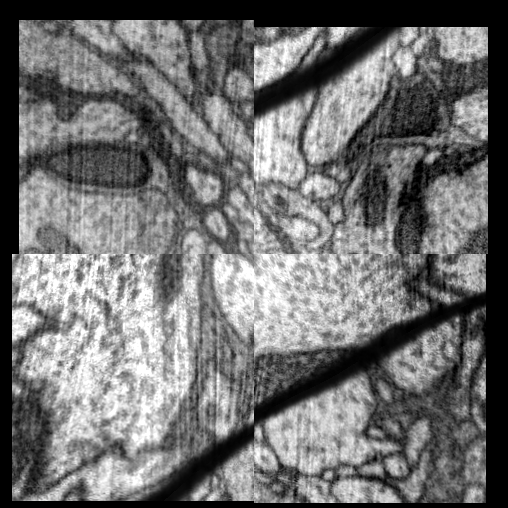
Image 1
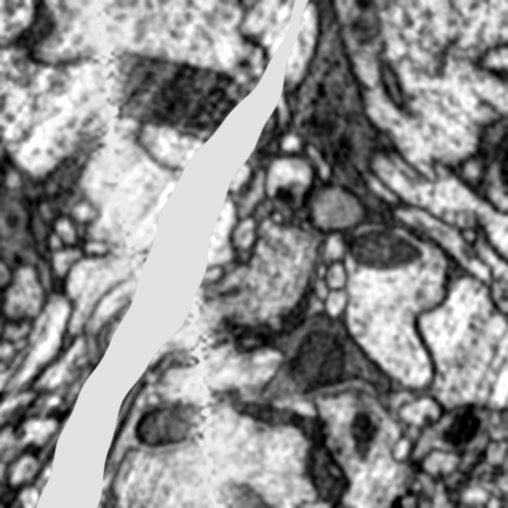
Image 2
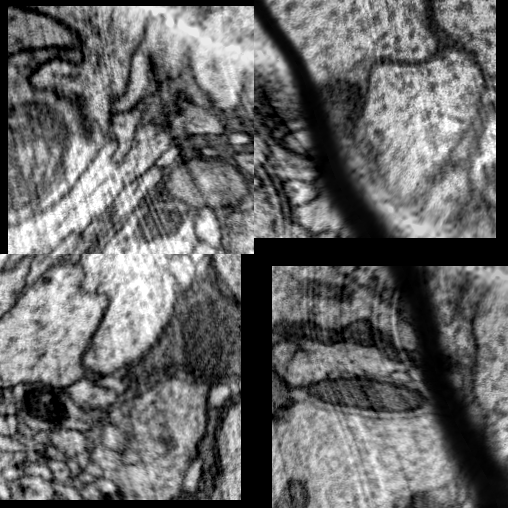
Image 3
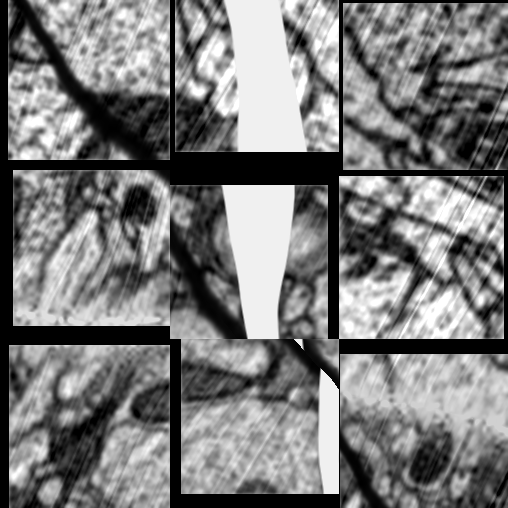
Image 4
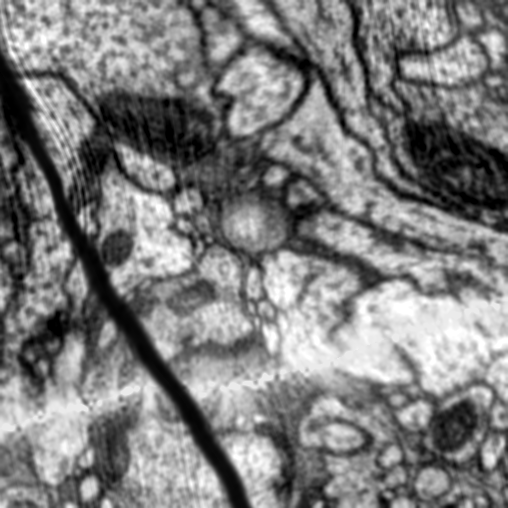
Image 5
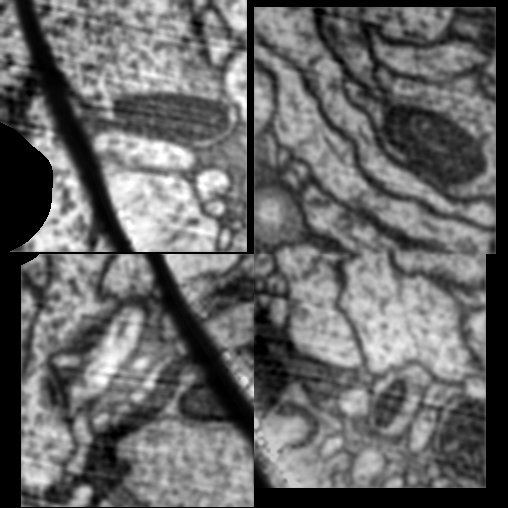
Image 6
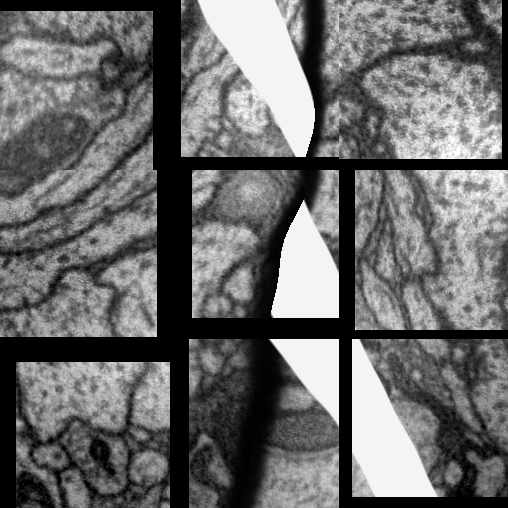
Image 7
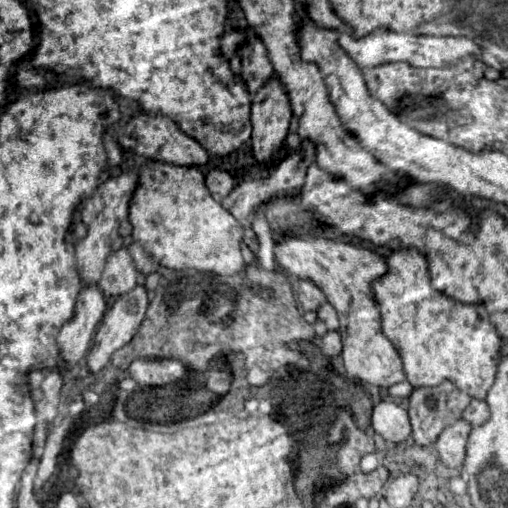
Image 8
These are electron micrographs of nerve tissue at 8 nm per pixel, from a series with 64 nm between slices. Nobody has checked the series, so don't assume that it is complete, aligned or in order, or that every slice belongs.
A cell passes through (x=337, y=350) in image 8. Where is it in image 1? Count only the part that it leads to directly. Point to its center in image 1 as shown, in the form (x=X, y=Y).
(x=403, y=58)

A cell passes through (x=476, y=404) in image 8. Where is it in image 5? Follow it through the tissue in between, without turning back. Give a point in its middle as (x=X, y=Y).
(x=503, y=418)

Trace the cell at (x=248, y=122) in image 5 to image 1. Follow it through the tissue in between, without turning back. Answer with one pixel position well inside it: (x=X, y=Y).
(x=240, y=285)

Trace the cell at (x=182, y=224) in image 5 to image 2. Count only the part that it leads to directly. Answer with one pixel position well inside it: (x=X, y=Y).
(x=245, y=236)

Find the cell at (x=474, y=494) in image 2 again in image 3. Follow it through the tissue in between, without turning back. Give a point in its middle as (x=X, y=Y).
(x=39, y=470)

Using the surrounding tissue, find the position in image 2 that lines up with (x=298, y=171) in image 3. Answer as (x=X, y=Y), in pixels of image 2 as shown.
(x=248, y=203)

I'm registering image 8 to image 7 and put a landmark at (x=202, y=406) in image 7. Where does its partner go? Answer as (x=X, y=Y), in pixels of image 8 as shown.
(x=343, y=379)

